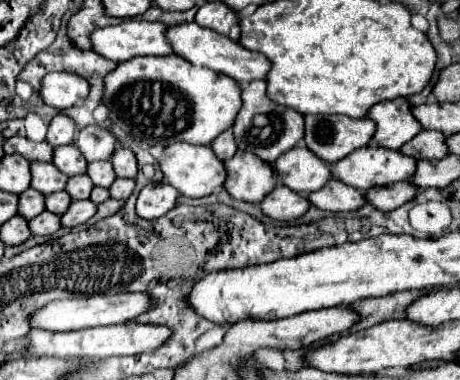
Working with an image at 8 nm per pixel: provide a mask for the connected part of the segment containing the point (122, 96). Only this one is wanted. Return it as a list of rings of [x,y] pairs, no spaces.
[[[178,54],[170,56],[138,56],[120,62],[106,76],[106,94],[102,104],[110,106],[110,122],[114,128],[144,138],[150,146],[174,142],[210,144],[218,134],[228,130],[242,108],[242,88],[224,74],[214,74],[202,66],[190,66]]]

